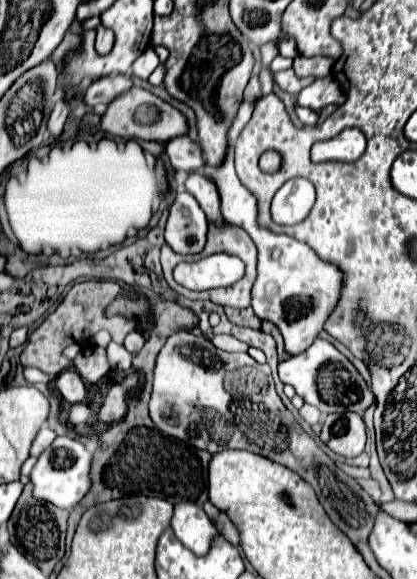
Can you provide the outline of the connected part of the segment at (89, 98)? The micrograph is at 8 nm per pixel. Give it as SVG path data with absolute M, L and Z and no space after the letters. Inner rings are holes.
M107 75L107 77L93 79L85 91L85 105L91 108L93 113L102 115L107 109L109 101L113 101L113 97L119 97L121 93L125 93L125 89L129 89L129 87L133 87L133 83L125 75Z

